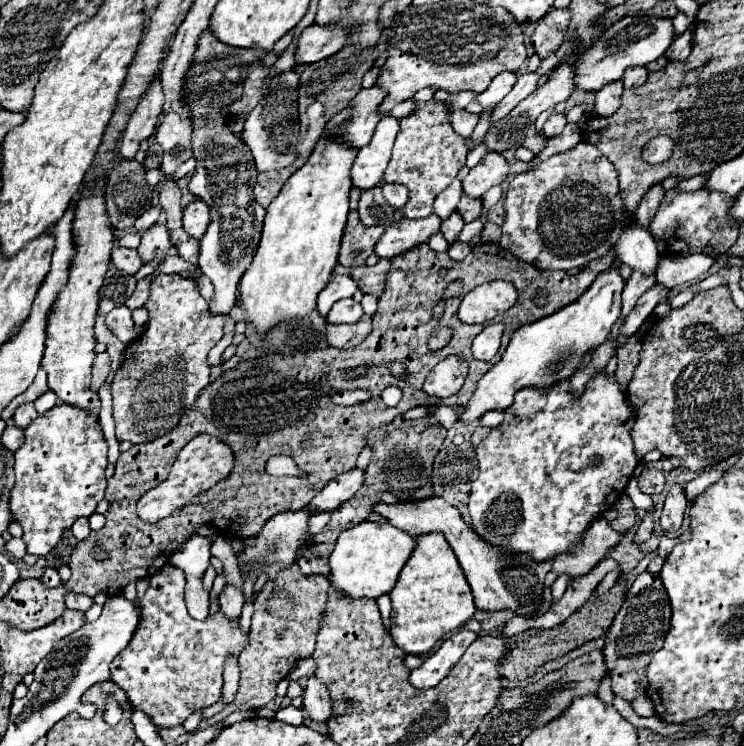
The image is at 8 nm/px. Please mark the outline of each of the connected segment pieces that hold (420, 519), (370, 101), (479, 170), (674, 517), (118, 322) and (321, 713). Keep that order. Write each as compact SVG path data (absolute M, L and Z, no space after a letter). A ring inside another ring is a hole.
M430 497L420 503L402 503L396 507L384 507L384 503L376 505L376 513L384 515L394 527L400 531L406 531L412 537L420 537L426 533L440 531L452 545L460 567L470 583L470 589L474 593L474 603L480 611L494 613L494 611L514 611L516 615L524 619L532 619L538 607L542 605L542 593L544 593L544 577L552 569L552 559L548 561L534 561L528 555L504 551L496 547L488 547L482 537L464 523L460 511L452 507L442 497ZM540 565L540 567L538 567Z
M376 85L370 89L362 89L352 99L352 103L328 123L328 131L336 137L342 135L342 141L346 141L358 149L368 145L374 135L376 123L384 117L378 111L378 107L386 95L388 95L388 91L382 87L376 87Z
M486 153L462 181L464 193L470 197L482 197L490 187L500 185L508 177L508 171L508 161L502 153Z
M674 485L670 487L666 501L664 501L664 509L662 509L662 517L660 517L660 525L666 533L670 531L678 531L682 527L684 521L684 511L688 507L688 497L684 491L684 485Z
M124 305L112 309L106 315L106 325L124 345L130 345L140 337L140 331L136 329L136 325L132 321L132 311L128 307L124 307Z
M310 677L306 683L306 689L302 693L302 709L318 723L326 723L332 715L332 703L330 703L330 691L326 683L322 683L318 677Z

